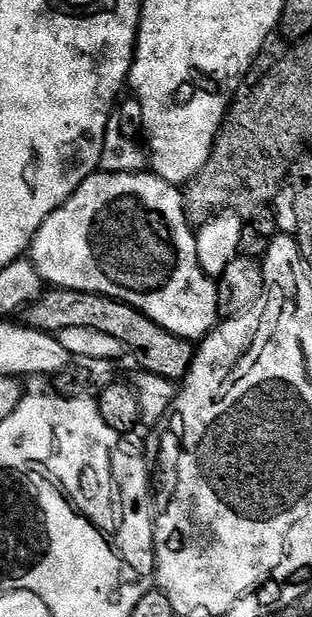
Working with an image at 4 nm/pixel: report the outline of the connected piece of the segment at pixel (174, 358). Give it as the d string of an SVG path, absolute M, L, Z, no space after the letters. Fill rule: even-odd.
M52 288L45 291L39 299L23 309L22 320L23 323L34 330L53 334L59 334L62 330L70 330L70 326L83 326L85 330L98 330L101 334L110 334L113 338L118 338L118 342L122 342L130 356L133 356L140 363L139 367L143 371L158 374L173 382L183 381L192 369L192 360L196 356L197 345L193 341L183 340L178 334L170 334L170 330L158 326L158 322L154 322L149 316L142 314L126 302L93 292L71 292L69 288Z

